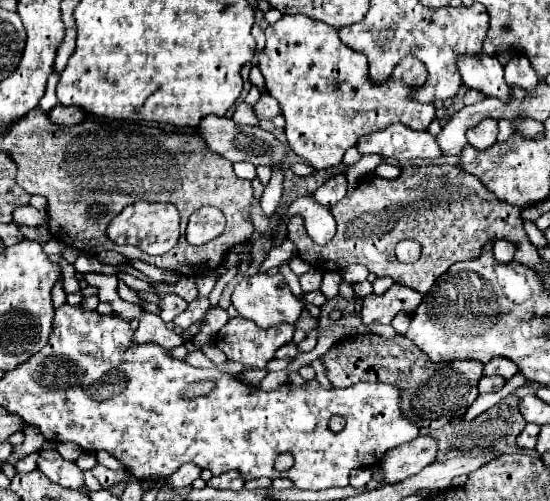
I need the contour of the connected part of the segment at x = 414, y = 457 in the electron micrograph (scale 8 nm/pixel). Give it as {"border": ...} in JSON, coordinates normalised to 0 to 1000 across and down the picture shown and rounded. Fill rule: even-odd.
{"border":[[[758,870],[751,882],[729,886],[718,898],[707,898],[700,906],[696,922],[696,950],[707,966],[729,962],[758,942],[765,942],[773,930],[791,922],[795,910],[795,874],[787,870]]]}

